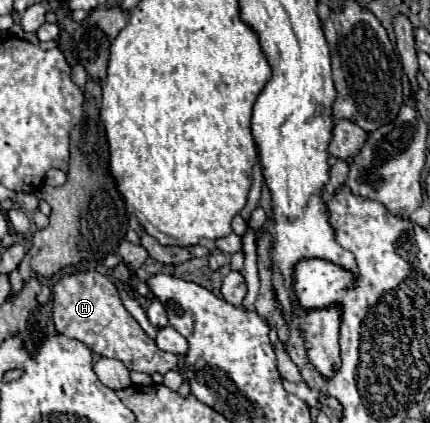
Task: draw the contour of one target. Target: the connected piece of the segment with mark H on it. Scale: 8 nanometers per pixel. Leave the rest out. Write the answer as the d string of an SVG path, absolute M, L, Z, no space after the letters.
M96 270L64 276L54 286L54 324L60 334L86 344L98 356L120 360L128 370L144 374L166 374L178 364L174 354L160 350L156 342L146 336L140 324L124 308L114 282Z

